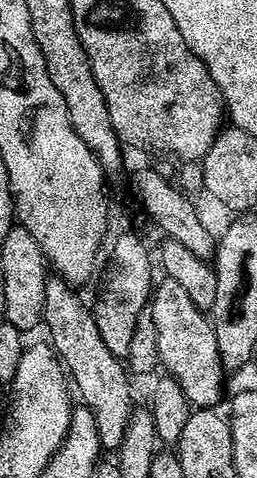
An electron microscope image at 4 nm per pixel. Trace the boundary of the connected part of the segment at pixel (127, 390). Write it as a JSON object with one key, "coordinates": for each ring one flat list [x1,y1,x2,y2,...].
{"coordinates":[[46,278,43,326,48,327,47,338,61,364,66,368,78,399,80,394,79,402,88,407,90,413,94,413,101,448,105,452,116,453,122,445,128,422,134,412,132,387,128,384,130,375,121,356,106,349,106,341,102,341,102,333,98,333,98,325,94,321,89,304,84,304,72,291,75,290,63,279]]}

